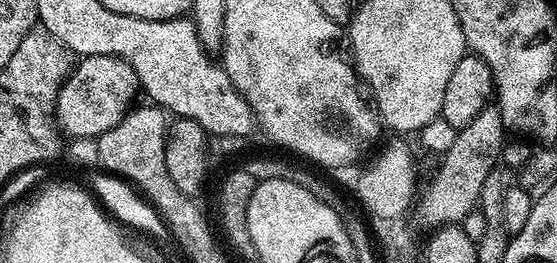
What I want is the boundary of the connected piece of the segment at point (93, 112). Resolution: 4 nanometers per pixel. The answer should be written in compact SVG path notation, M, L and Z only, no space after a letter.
M110 55L84 57L60 88L54 121L65 138L99 139L124 117L130 107L127 101L135 93L138 82L130 63Z

